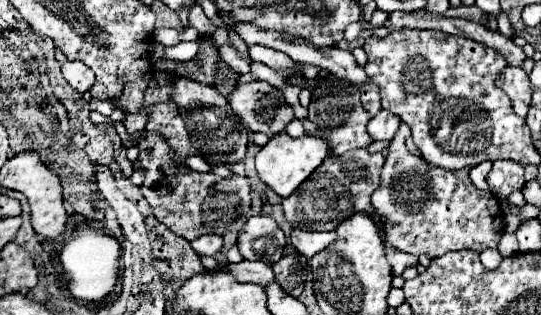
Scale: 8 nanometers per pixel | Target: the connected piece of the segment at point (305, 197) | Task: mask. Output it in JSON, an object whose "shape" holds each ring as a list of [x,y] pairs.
{"shape":[[[366,149],[348,151],[340,157],[328,157],[322,165],[306,179],[294,195],[282,199],[286,221],[294,229],[306,231],[336,231],[338,223],[356,213],[366,213],[380,227],[384,237],[384,219],[378,215],[370,203],[372,193],[380,187],[380,173],[384,167],[382,153],[370,155]]]}

